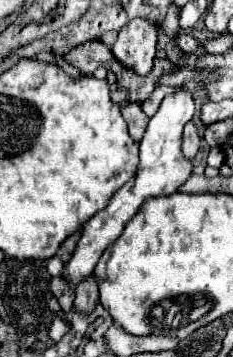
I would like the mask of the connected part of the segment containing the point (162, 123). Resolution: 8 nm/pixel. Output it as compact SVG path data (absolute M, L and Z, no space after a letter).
M177 91L177 93L171 93L163 99L159 111L151 117L149 125L147 125L147 131L141 139L141 145L139 145L139 151L141 151L141 163L139 163L139 169L137 169L137 175L123 187L119 189L119 193L115 193L115 197L111 197L109 205L95 213L85 225L83 225L83 231L81 231L81 239L73 251L73 257L65 263L65 269L63 269L63 279L71 285L71 287L77 287L81 281L85 281L99 257L103 255L103 251L115 243L115 239L123 233L123 227L125 223L141 209L141 205L151 199L151 197L159 197L159 195L171 195L179 189L179 185L183 185L189 175L193 173L193 165L191 161L187 161L181 153L179 153L179 141L181 141L181 133L183 133L183 127L185 123L191 121L195 113L195 101L193 101L193 95L189 91Z

